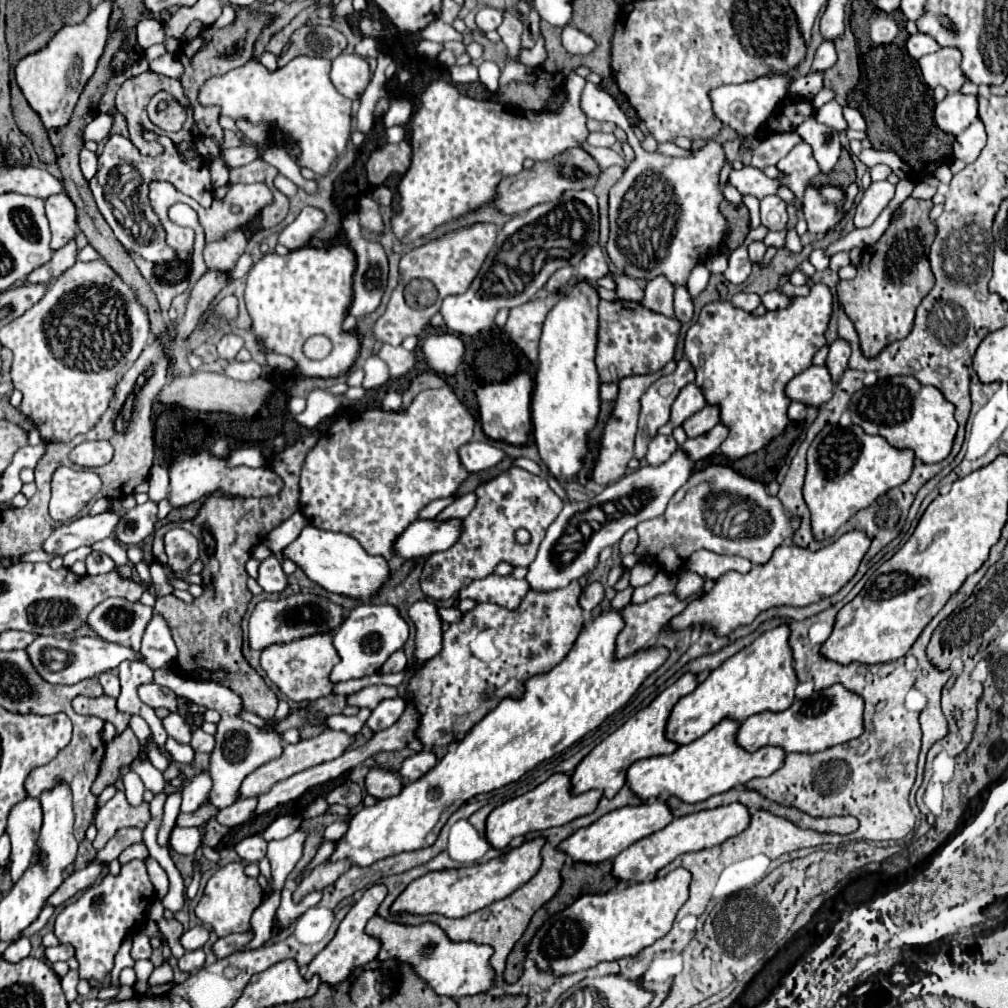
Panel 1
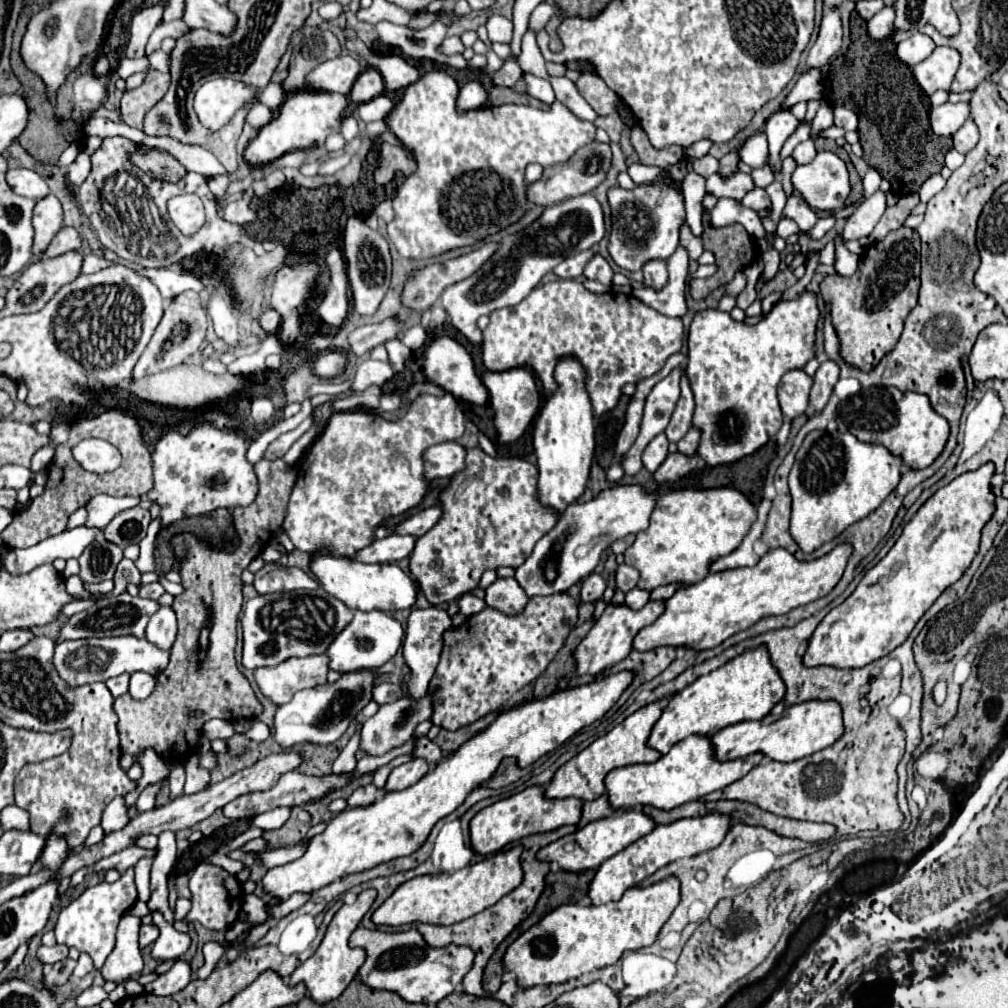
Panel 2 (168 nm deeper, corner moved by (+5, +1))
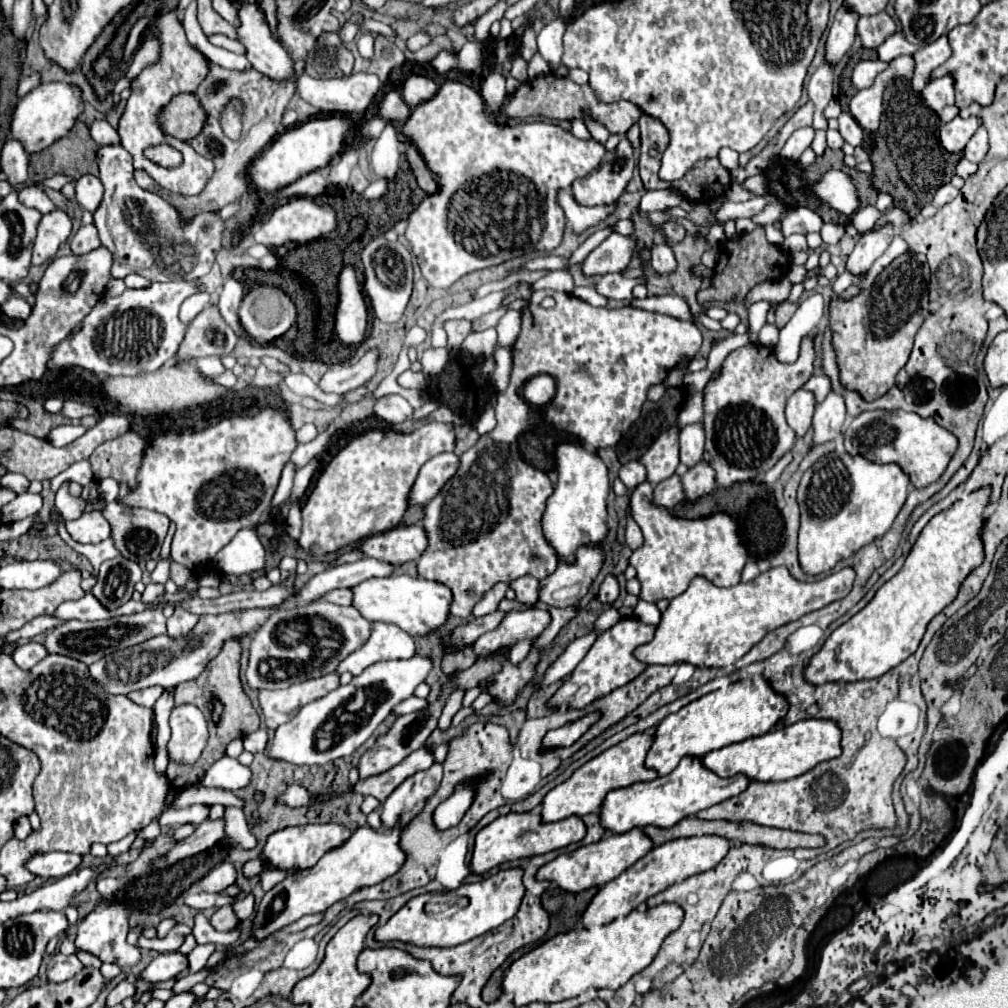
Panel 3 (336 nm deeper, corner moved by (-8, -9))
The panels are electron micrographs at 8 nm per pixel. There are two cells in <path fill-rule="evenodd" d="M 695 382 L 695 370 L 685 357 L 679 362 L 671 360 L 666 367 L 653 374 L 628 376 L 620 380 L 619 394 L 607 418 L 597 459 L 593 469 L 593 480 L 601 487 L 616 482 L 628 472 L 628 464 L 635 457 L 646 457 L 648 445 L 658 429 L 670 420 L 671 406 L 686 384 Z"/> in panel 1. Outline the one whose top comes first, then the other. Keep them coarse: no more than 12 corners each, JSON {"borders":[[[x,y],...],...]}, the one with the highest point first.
{"borders":[[[685,357],[641,399],[634,457],[646,457],[695,370]],[[677,362],[620,380],[593,480],[601,487],[628,472],[641,399]]]}

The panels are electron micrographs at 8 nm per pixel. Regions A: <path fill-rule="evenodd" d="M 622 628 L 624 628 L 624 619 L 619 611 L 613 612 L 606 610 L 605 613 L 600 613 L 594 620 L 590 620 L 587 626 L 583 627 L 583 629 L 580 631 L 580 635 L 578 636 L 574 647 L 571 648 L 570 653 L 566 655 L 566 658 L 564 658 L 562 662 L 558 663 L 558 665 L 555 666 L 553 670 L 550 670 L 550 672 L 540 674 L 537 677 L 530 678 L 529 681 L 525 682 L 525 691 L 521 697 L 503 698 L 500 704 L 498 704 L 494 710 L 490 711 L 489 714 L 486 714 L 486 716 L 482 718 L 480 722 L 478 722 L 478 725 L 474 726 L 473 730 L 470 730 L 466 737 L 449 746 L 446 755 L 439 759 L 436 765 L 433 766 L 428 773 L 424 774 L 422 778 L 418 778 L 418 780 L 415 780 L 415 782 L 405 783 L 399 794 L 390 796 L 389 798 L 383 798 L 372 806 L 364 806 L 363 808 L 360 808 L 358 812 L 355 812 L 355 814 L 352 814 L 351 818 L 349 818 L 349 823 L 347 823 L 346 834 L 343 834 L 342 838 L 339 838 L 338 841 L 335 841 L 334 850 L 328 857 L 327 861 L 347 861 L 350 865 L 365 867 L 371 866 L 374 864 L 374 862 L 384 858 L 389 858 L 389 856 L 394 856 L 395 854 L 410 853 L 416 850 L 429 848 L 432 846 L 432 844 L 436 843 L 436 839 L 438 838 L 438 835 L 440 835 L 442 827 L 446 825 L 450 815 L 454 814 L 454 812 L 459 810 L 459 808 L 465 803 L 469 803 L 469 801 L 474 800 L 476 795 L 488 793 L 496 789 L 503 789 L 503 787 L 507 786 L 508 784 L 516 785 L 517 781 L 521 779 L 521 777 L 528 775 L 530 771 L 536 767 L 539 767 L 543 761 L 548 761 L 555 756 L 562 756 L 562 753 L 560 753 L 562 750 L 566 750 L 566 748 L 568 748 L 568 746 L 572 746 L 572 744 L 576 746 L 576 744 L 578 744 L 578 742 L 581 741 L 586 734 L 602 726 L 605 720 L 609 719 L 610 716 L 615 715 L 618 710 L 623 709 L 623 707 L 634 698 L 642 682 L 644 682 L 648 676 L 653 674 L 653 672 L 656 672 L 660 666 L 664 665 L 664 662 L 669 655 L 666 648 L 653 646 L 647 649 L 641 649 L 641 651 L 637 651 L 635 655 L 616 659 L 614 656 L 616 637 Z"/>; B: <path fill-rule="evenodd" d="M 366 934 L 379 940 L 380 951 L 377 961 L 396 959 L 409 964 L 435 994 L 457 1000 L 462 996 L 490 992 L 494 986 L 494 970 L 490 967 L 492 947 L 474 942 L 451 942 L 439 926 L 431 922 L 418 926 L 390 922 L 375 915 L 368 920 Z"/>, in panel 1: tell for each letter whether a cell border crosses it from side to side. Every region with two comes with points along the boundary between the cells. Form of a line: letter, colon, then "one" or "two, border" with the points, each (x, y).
A: one
B: one

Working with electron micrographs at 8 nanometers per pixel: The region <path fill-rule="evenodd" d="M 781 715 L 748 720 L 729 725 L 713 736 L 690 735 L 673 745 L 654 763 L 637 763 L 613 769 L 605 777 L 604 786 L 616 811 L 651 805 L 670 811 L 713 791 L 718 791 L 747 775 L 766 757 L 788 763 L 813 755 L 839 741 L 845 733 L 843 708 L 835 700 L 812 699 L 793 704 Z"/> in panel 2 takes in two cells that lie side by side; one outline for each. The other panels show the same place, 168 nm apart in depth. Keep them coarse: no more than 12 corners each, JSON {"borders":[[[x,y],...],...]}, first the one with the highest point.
{"borders":[[[835,700],[793,704],[781,715],[711,736],[718,761],[761,752],[788,763],[845,733]],[[690,735],[654,763],[613,769],[616,811],[670,811],[747,775],[761,752],[718,761]]]}

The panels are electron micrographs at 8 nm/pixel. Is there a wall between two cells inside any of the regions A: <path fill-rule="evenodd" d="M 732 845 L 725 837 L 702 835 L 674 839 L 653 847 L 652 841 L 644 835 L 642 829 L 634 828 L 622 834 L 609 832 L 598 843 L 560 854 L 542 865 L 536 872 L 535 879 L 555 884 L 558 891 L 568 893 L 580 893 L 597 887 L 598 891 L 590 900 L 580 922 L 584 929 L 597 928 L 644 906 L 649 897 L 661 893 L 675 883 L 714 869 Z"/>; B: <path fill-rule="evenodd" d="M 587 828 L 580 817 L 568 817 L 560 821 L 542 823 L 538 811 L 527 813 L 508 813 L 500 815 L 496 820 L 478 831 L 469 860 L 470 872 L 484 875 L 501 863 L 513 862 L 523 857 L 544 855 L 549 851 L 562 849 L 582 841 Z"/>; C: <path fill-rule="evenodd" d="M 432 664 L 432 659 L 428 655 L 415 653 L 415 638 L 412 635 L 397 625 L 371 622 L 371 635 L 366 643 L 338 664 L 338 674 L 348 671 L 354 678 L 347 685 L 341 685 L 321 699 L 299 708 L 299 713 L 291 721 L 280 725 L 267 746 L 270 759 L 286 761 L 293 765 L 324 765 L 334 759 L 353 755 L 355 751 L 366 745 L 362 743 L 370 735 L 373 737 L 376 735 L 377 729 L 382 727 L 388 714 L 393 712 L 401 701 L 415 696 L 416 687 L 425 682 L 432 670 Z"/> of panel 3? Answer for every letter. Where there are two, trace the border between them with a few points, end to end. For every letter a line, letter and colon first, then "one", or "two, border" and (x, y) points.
A: two, border (653, 848), (625, 869), (598, 888)
B: one
C: two, border (415, 654), (408, 658), (374, 662), (360, 674), (354, 676)

